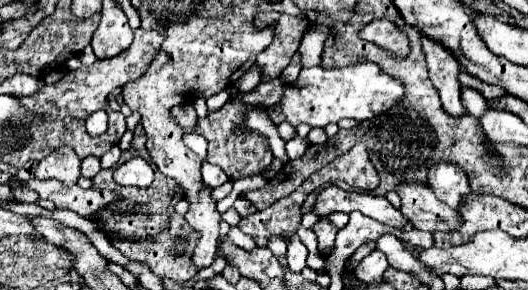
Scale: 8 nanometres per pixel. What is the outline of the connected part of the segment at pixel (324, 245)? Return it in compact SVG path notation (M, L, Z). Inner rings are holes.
M321 218L319 222L315 222L315 226L311 228L317 234L317 242L319 242L319 252L321 254L331 254L333 244L335 244L335 234L337 234L337 226L329 222L329 218Z

